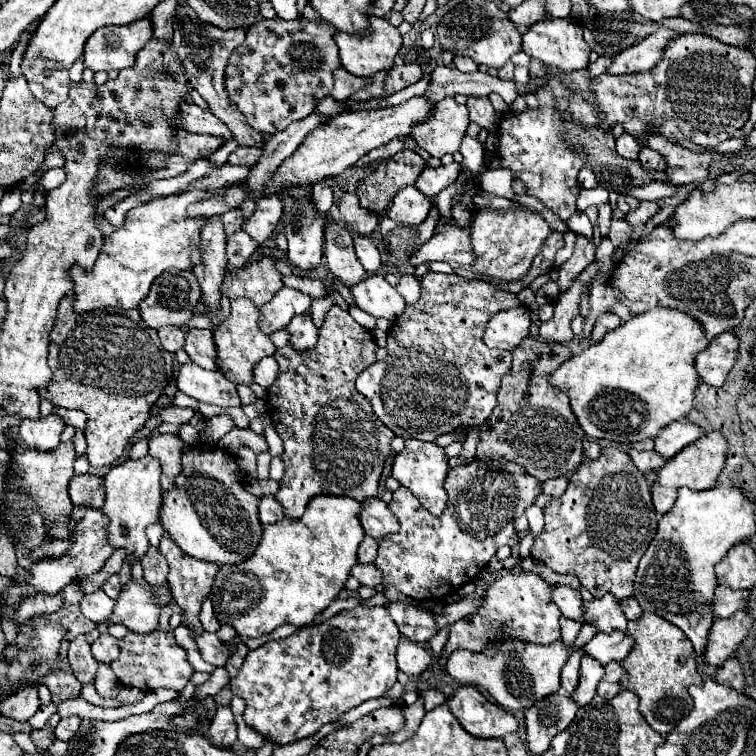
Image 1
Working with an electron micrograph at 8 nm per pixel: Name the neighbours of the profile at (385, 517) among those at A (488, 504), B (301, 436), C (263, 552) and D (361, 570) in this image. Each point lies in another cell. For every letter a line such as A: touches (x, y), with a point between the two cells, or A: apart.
A: touches (395, 518)
B: touches (368, 498)
C: touches (359, 519)
D: apart

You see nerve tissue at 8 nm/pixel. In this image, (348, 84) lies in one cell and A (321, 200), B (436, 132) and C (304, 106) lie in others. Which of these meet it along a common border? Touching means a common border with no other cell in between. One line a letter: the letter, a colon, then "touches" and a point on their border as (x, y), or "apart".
A: apart
B: apart
C: touches (333, 78)

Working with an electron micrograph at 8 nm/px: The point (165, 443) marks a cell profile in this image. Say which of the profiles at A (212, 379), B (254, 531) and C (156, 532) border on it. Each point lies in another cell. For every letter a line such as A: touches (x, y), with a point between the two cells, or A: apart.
A: apart
B: touches (176, 476)
C: apart

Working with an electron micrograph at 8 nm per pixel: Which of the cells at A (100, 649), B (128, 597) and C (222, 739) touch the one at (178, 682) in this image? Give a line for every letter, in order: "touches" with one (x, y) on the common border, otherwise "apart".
A: touches (119, 652)
B: touches (142, 634)
C: apart

